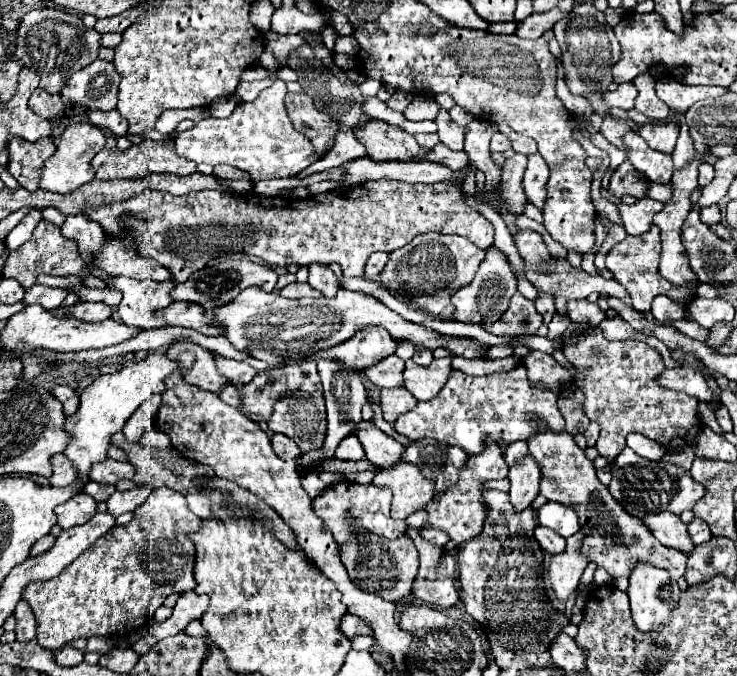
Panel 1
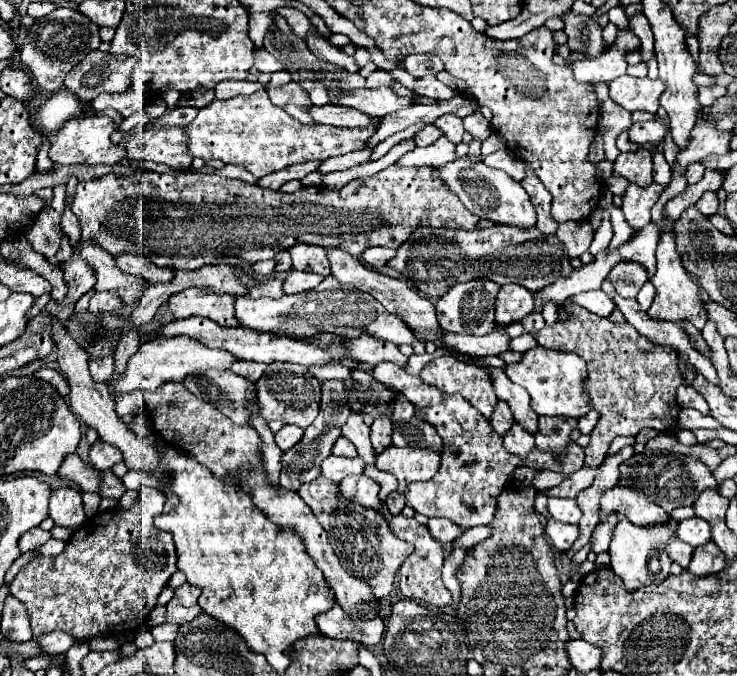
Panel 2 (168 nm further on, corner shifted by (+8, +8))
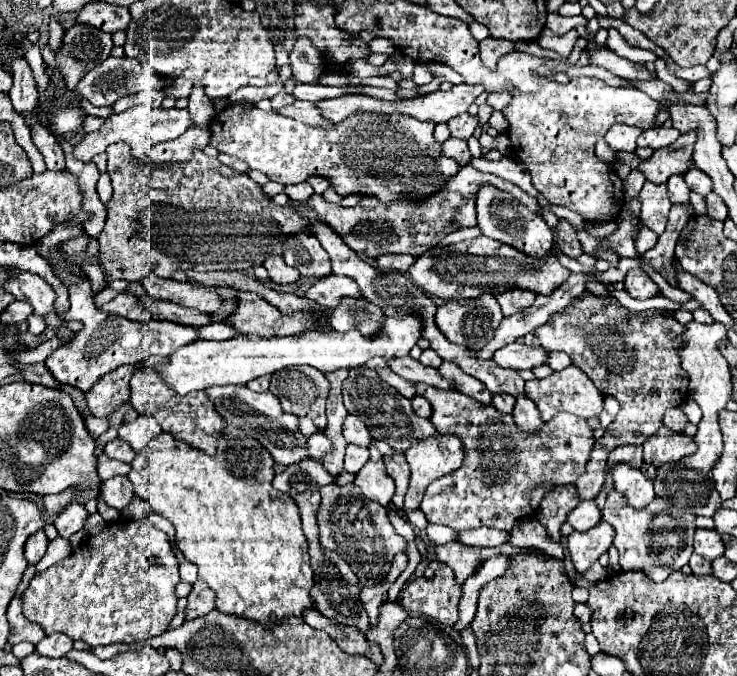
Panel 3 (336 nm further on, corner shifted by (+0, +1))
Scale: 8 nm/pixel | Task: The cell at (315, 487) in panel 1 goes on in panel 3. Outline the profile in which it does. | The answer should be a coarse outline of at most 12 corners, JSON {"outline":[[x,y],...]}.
{"outline":[[355,484],[321,488],[321,546],[361,586],[407,550],[381,504]]}

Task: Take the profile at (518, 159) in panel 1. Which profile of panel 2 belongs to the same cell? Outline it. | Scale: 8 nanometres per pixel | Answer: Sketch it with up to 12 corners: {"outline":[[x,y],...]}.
{"outline":[[469,157],[439,167],[479,219],[529,229],[531,197],[507,173]]}

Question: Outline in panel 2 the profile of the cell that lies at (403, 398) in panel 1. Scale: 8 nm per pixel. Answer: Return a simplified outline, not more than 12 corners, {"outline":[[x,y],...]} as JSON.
{"outline":[[387,415],[371,425],[375,455],[393,445]]}

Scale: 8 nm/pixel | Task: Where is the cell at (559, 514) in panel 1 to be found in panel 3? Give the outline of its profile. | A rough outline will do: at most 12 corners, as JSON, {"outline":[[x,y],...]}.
{"outline":[[587,500],[569,510],[567,522],[591,530],[601,522],[597,506]]}

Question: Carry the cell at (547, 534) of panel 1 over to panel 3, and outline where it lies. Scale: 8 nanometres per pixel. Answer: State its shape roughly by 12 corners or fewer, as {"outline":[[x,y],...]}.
{"outline":[[599,522],[571,532],[567,548],[575,570],[585,574],[613,544],[615,530]]}

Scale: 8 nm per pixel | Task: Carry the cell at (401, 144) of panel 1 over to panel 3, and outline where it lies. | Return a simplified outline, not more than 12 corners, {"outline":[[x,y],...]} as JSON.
{"outline":[[303,100],[281,108],[279,114],[309,126],[333,126],[319,116],[313,102]]}

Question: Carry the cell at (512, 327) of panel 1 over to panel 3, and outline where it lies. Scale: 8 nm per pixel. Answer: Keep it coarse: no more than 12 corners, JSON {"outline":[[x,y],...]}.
{"outline":[[529,290],[497,294],[503,316],[529,308],[537,294]]}

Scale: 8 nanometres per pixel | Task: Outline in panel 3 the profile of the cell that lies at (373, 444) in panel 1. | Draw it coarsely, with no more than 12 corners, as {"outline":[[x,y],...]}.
{"outline":[[357,416],[345,418],[347,444],[369,448],[369,428]]}

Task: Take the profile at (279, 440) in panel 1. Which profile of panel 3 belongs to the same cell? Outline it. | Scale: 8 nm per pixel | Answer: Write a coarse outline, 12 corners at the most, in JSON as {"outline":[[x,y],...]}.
{"outline":[[313,434],[305,442],[311,458],[323,458],[331,448],[331,440]]}

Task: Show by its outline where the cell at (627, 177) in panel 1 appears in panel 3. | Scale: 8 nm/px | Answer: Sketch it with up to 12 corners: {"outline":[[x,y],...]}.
{"outline":[[695,134],[655,150],[639,164],[649,182],[665,184],[685,174]]}

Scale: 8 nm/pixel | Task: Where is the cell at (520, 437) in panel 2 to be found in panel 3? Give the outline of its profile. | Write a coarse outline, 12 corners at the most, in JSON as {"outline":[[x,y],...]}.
{"outline":[[527,396],[517,398],[513,418],[523,432],[545,424]]}

